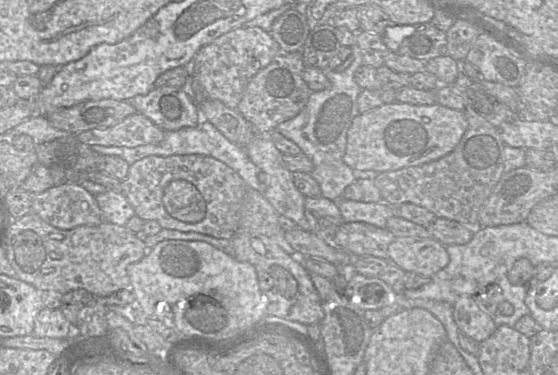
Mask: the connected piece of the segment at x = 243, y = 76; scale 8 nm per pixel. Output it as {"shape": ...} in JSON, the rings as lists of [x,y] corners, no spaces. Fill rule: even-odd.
{"shape":[[[258,26],[237,28],[218,37],[203,46],[191,63],[189,90],[194,101],[199,107],[205,99],[218,100],[236,109],[250,79],[268,66],[280,51],[271,33]]]}

